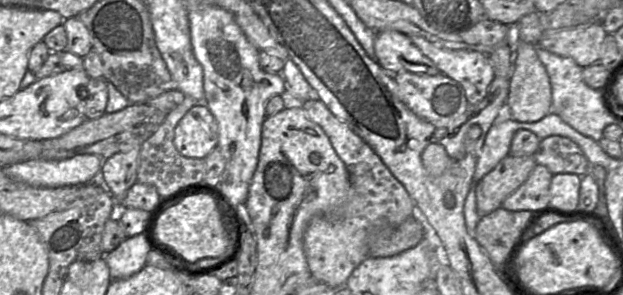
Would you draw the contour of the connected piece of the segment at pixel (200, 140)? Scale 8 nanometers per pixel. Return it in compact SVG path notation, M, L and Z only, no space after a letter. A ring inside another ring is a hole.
M205 103L194 105L174 130L174 145L187 158L206 158L218 146L218 124Z

